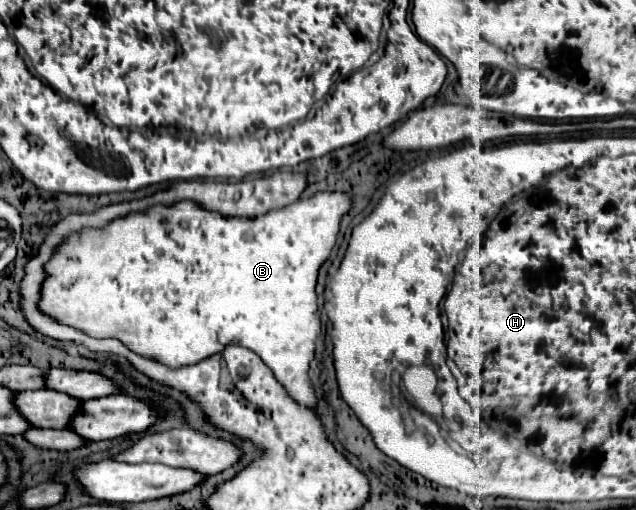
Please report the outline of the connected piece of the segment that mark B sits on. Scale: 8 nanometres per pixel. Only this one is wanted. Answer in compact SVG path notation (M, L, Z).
M319 192L313 198L307 200L297 200L281 210L273 210L269 214L263 214L259 218L253 220L239 220L239 218L223 218L219 214L207 212L203 208L199 208L195 202L185 200L183 204L175 204L171 208L167 206L155 206L149 208L141 214L131 214L123 220L113 220L107 228L103 230L85 230L79 236L71 236L63 248L59 246L57 252L53 254L53 258L47 264L47 280L41 288L41 310L51 314L57 322L61 324L69 324L73 328L79 328L83 332L87 332L89 336L95 338L107 338L107 336L115 336L121 342L125 342L131 350L155 358L167 366L183 366L183 364L195 364L201 362L203 358L222 352L223 345L219 342L217 334L219 330L225 330L227 334L239 334L239 344L253 350L261 360L273 370L273 374L277 376L277 380L285 386L287 392L291 392L289 396L293 400L297 400L299 404L305 406L315 406L317 404L317 396L307 380L307 370L309 370L309 362L313 358L315 352L315 340L319 336L319 316L315 314L317 310L317 298L315 298L315 282L317 282L317 272L319 266L327 260L333 244L335 244L335 236L339 230L339 220L341 216L351 208L351 198L347 194L339 194L339 192Z

